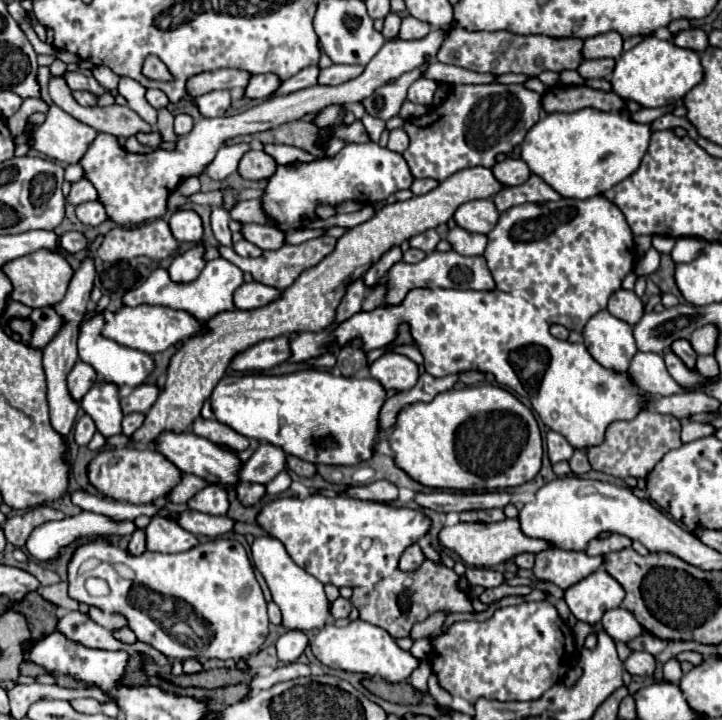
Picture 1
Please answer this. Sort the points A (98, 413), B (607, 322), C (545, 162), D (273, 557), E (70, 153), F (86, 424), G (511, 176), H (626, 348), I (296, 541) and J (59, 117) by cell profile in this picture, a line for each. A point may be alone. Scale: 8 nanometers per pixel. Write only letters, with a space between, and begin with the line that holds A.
A
B H
C
D
E J
F
G
I

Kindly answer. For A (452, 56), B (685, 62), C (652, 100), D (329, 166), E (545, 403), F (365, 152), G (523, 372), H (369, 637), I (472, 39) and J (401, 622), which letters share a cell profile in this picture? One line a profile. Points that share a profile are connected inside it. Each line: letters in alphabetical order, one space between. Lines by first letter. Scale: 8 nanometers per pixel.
A I
B C
D F
E G
H
J

